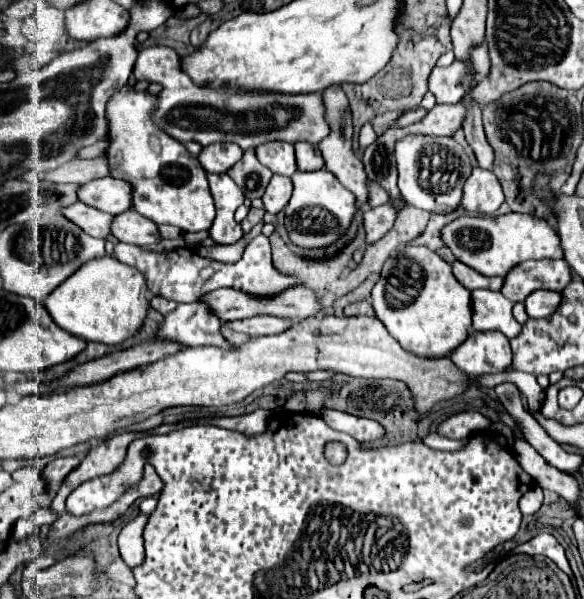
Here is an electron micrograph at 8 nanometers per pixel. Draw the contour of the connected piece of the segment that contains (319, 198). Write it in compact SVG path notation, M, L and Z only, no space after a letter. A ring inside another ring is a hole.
M327 168L315 172L297 170L291 176L291 180L293 180L293 196L283 210L289 240L305 250L327 248L333 242L337 242L347 232L353 216L357 214L355 194L347 190Z

